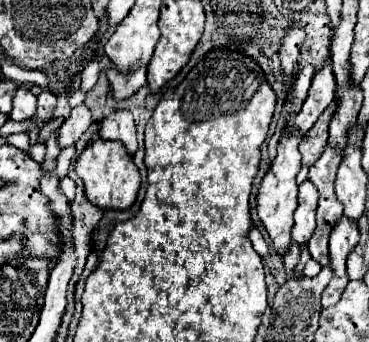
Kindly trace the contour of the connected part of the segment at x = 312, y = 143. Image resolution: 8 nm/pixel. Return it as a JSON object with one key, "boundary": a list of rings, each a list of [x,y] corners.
{"boundary":[[[336,100],[332,102],[332,106],[328,106],[328,110],[324,110],[324,114],[316,120],[316,124],[310,128],[310,132],[302,138],[300,142],[300,154],[302,154],[302,164],[300,164],[300,172],[296,176],[296,182],[302,184],[308,176],[308,168],[320,158],[320,154],[324,152],[324,146],[328,142],[328,118],[332,118],[332,110],[336,110]]]}

